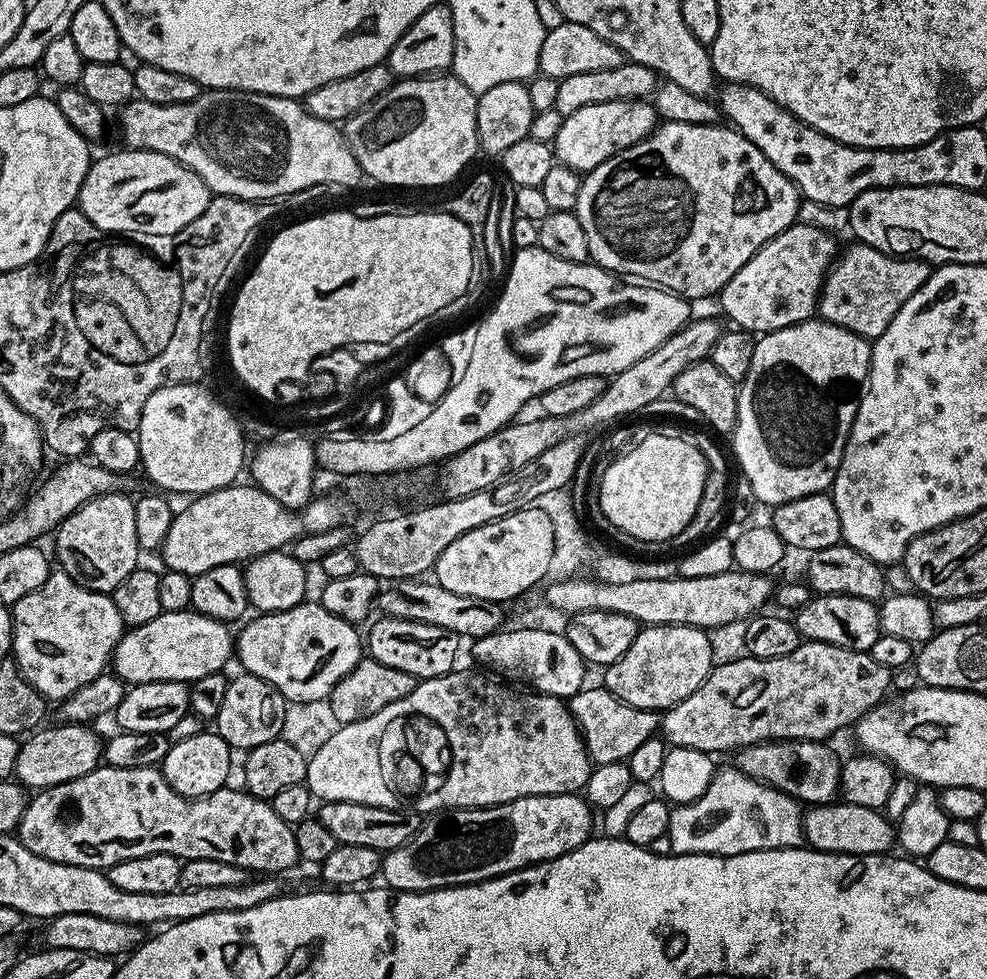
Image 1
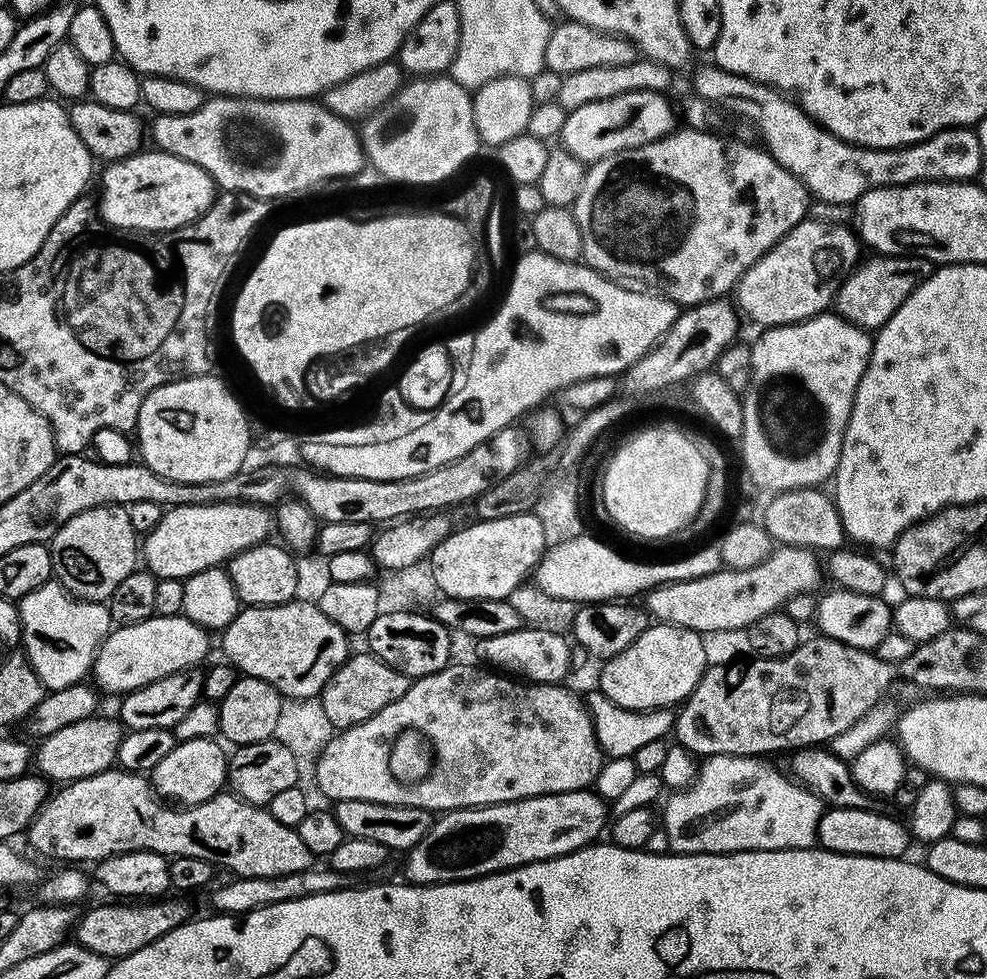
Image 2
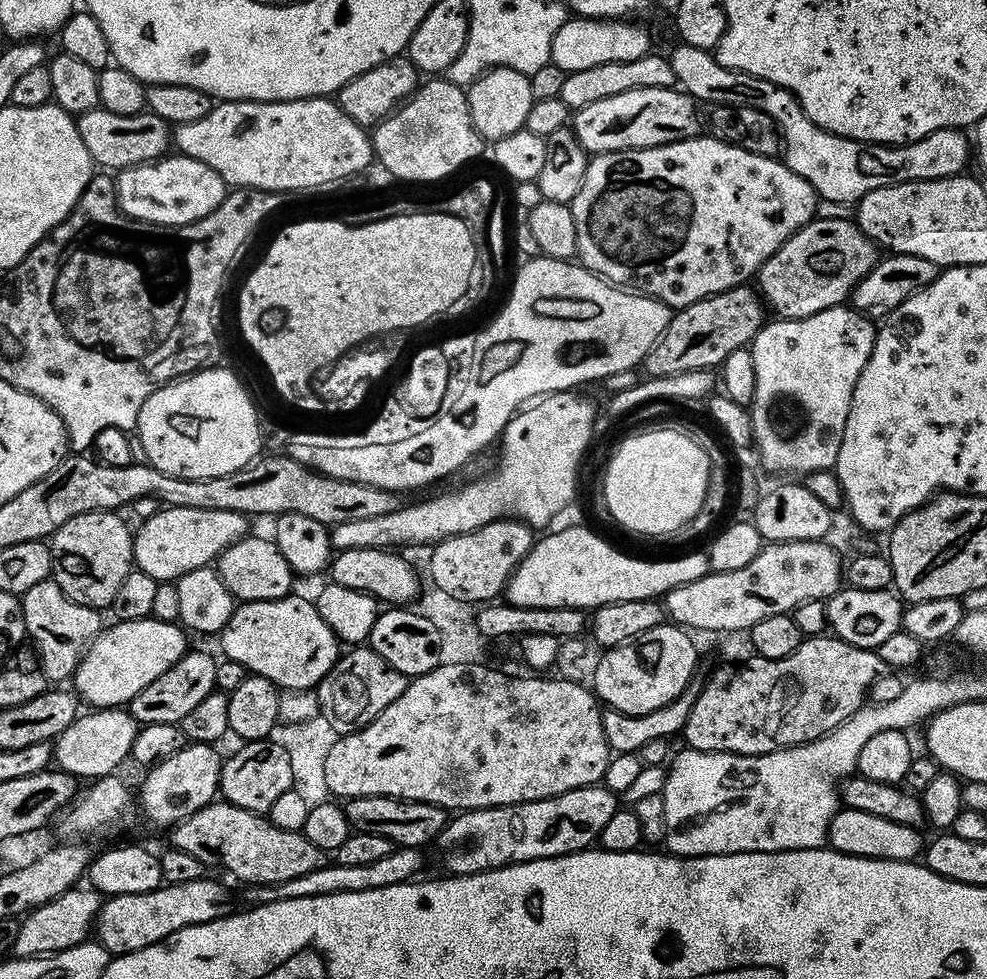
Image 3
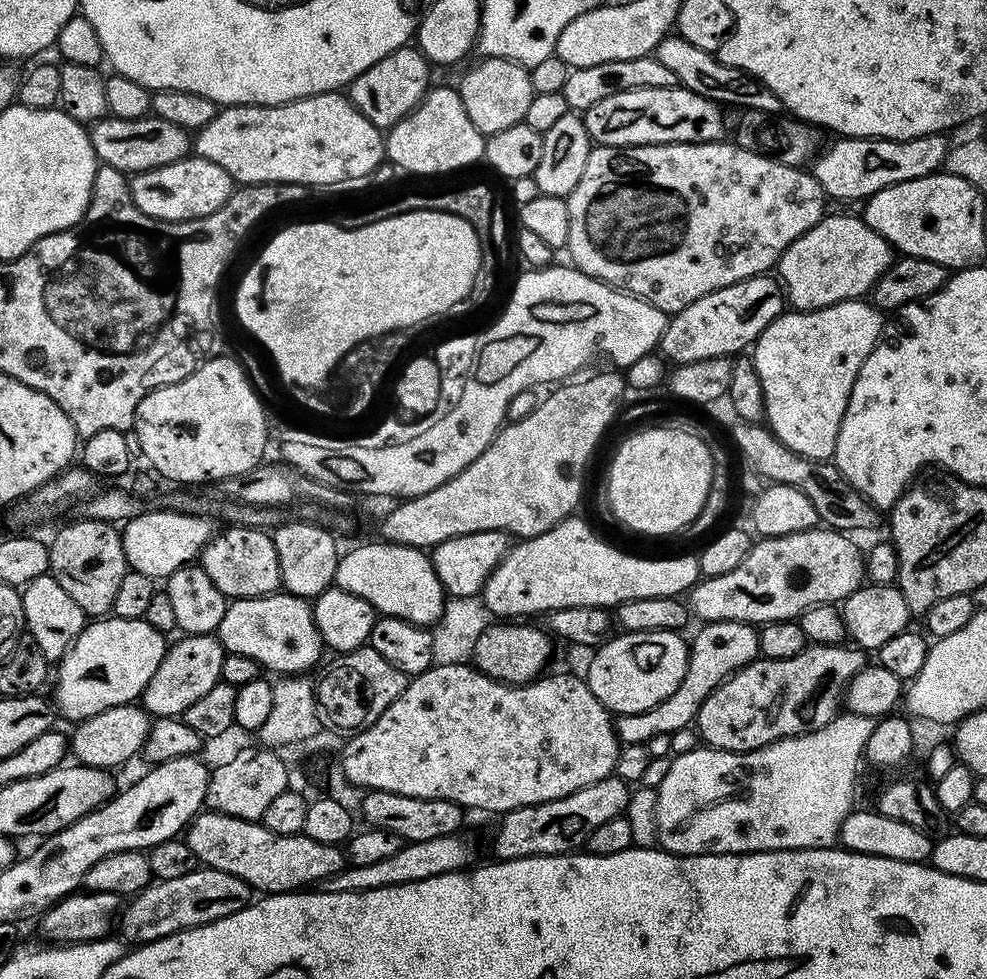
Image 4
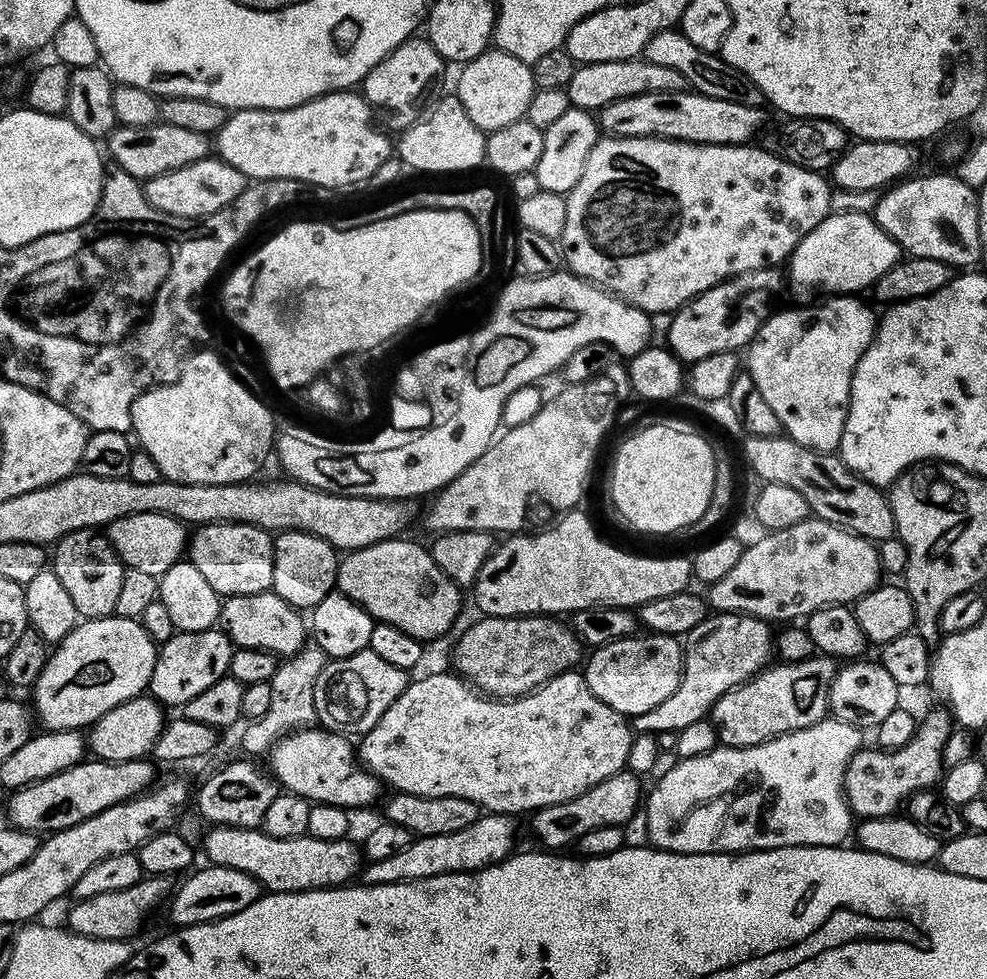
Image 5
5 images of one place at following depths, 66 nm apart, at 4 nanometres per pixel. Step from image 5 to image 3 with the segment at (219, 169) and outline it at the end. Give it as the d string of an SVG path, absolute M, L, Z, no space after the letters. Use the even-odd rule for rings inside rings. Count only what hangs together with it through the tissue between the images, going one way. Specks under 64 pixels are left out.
M169 154L151 164L139 164L129 168L119 169L116 181L116 207L127 214L132 220L141 220L147 224L189 224L195 220L206 218L210 210L214 210L222 203L226 195L224 179L213 168L206 166L206 162L198 162L189 156Z

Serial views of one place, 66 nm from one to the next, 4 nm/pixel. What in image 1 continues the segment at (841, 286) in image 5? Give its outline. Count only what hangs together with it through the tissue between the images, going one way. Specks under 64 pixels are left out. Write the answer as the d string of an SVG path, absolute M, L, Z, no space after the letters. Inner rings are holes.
M803 222L794 223L782 230L782 234L763 244L758 254L754 254L754 258L750 258L750 262L746 262L746 266L742 266L742 270L738 270L730 282L726 282L724 289L718 293L720 308L736 323L733 325L737 329L753 334L782 330L786 326L801 324L803 320L811 320L818 308L824 278L837 255L836 240L826 229Z

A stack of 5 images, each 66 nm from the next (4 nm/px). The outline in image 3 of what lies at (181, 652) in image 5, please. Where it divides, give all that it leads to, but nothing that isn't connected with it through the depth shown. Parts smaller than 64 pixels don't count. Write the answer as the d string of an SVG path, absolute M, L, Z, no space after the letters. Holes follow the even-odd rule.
M185 652L166 674L158 674L150 686L146 686L134 698L128 701L126 707L130 715L135 718L137 725L153 724L154 722L166 722L167 724L179 724L182 718L186 718L189 710L194 710L206 694L210 694L216 688L215 670L218 663L217 657L212 657L208 652Z

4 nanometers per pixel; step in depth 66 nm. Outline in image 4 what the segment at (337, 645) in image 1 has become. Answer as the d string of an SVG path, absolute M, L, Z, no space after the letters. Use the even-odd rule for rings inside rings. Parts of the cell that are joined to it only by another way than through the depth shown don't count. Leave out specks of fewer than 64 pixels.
M283 590L271 592L268 596L233 599L226 614L222 614L222 622L216 627L215 635L219 636L220 645L223 646L225 653L253 659L261 669L269 668L270 671L276 672L274 674L285 676L311 673L311 668L320 660L320 652L325 651L324 642L318 634L318 626L314 622L312 604L305 597L291 596L289 592Z

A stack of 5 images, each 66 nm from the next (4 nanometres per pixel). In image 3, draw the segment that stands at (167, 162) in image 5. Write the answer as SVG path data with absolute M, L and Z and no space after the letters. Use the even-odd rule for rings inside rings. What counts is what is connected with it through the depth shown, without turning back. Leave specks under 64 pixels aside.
M102 107L91 108L75 117L75 121L82 146L86 146L93 165L104 170L151 164L169 155L174 144L174 132L170 125L158 118L158 114L147 110L138 114L110 114L110 110Z

